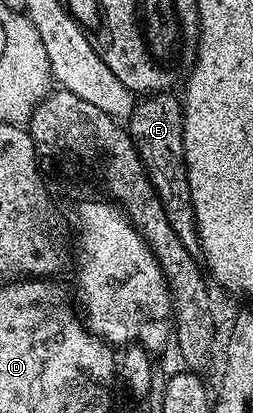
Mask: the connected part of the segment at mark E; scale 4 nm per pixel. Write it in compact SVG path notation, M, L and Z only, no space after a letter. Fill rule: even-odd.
M168 90L152 92L140 100L143 101L139 105L134 105L135 113L131 116L131 124L129 123L131 141L141 162L147 168L147 177L149 182L153 182L153 190L157 190L157 198L161 198L161 207L165 210L165 218L169 218L169 226L173 226L177 238L181 238L185 250L198 253L199 235L189 194L183 141L183 106L180 97L174 91Z

